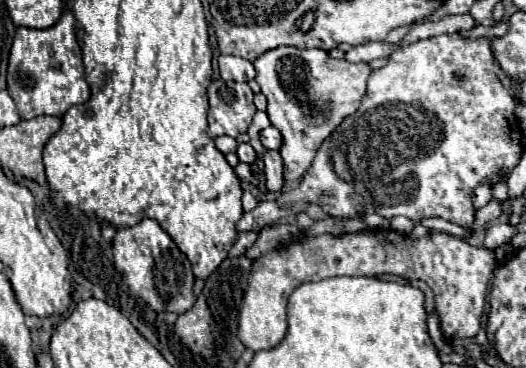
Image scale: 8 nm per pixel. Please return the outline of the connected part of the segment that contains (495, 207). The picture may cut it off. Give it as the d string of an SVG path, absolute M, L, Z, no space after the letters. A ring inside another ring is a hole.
M491 200L489 204L485 204L483 208L479 208L475 212L475 218L477 218L475 220L475 226L483 226L483 224L495 220L499 214L501 214L501 204L497 200Z

